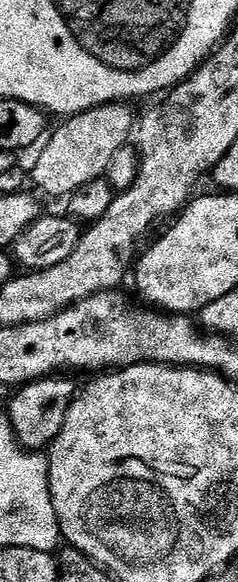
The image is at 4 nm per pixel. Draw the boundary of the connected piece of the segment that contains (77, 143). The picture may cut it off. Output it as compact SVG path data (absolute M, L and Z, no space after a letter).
M128 104L99 106L61 121L64 123L53 132L52 139L50 134L47 141L39 147L40 155L32 166L32 174L30 170L31 185L33 182L42 193L64 200L95 178L105 177L114 152L129 145L133 137L138 118L135 113L132 115L132 108Z

